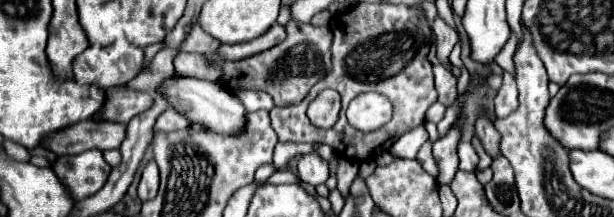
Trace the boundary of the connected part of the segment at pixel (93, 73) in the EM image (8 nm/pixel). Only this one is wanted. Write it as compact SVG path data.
M132 43L112 47L88 47L74 63L74 81L96 85L104 91L126 85L144 69L144 49Z

